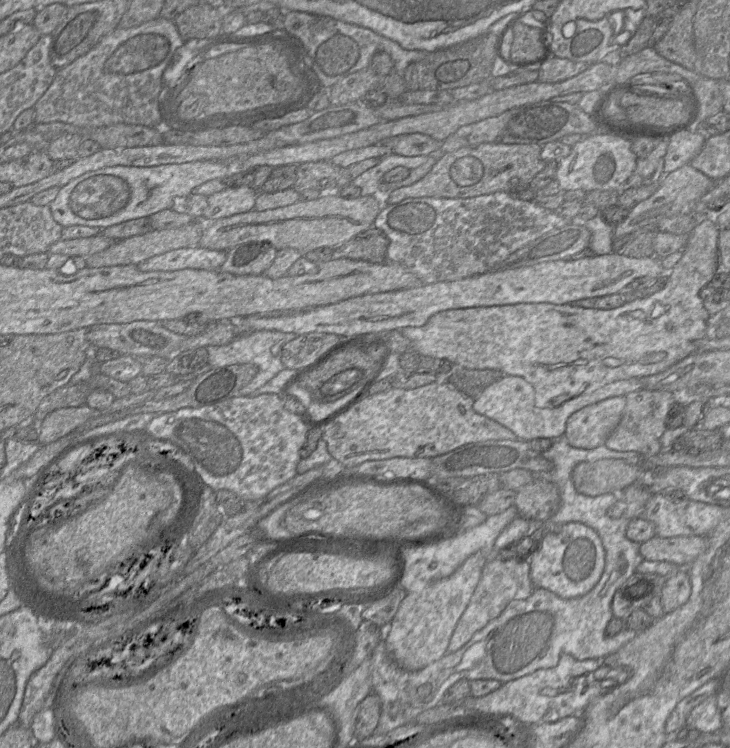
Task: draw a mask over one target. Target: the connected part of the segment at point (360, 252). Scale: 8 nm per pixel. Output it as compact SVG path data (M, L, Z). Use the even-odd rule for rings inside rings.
M371 227L349 240L346 244L334 249L332 259L345 258L383 263L386 261L388 246L387 236L381 230Z

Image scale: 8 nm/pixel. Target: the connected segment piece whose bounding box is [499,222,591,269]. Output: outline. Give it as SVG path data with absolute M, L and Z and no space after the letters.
M570 222L515 251L499 269L516 269L568 259L589 248L590 239L591 233L585 225Z

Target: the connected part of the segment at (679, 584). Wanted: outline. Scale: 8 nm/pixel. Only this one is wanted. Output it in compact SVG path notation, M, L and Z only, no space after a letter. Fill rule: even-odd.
M690 565L680 567L670 576L663 576L666 582L662 588L660 599L665 613L670 613L685 604L692 592Z

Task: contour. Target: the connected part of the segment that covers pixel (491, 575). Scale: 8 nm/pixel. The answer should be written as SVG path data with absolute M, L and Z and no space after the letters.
M498 556L486 561L479 582L451 636L447 654L463 647L480 629L498 617L513 600L525 600L535 589L530 578L530 563L516 559L502 560Z

